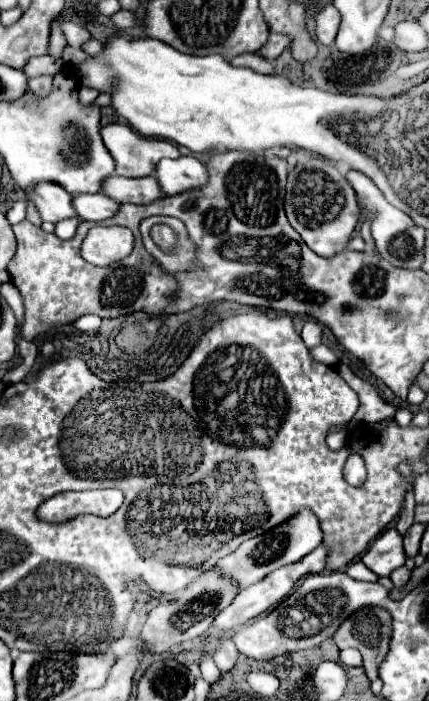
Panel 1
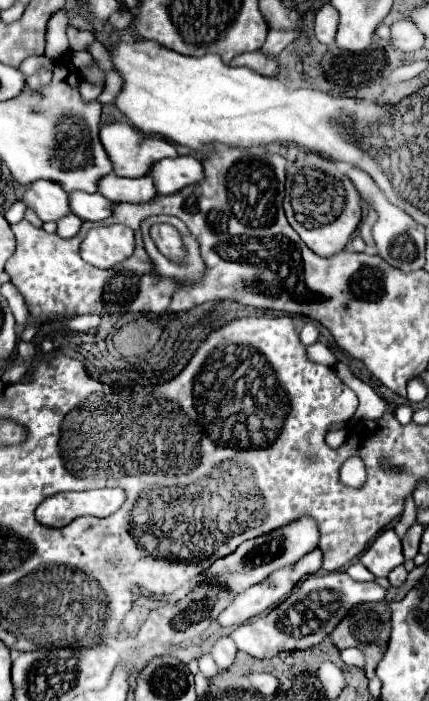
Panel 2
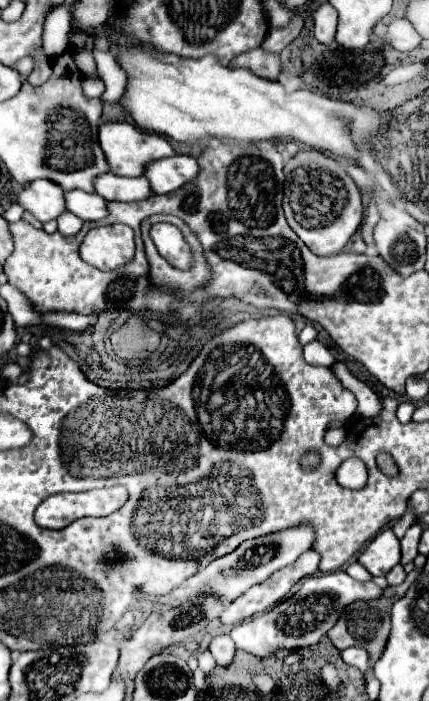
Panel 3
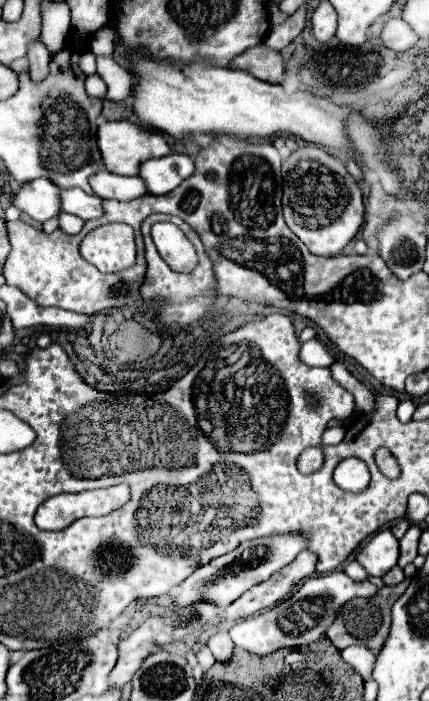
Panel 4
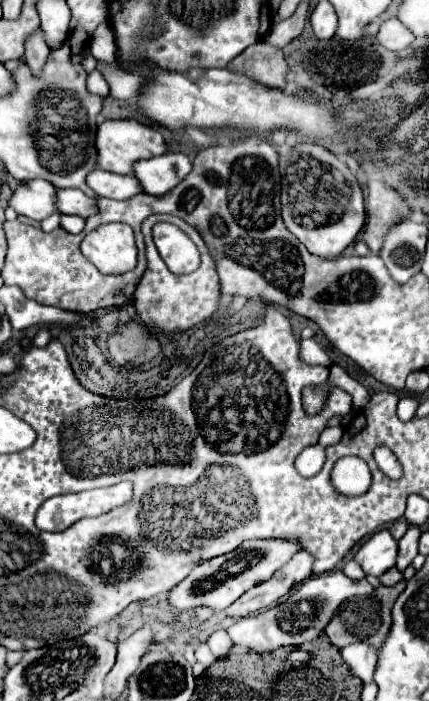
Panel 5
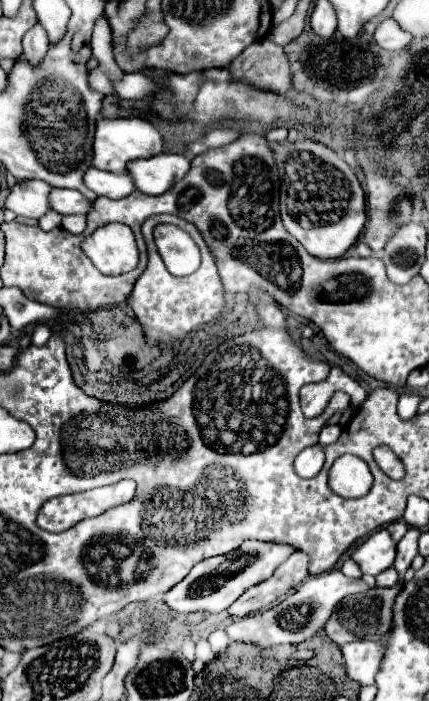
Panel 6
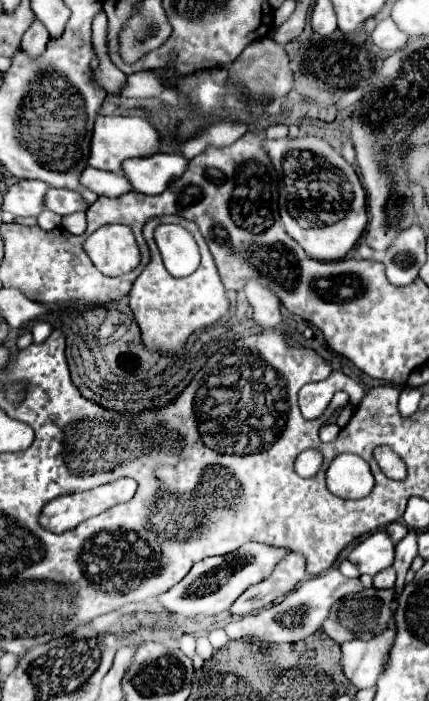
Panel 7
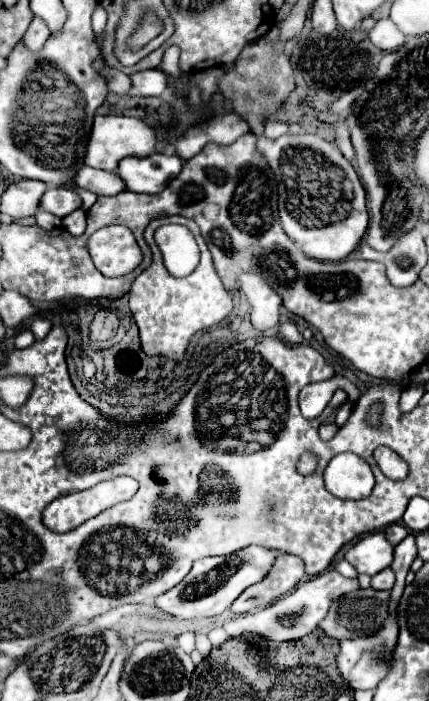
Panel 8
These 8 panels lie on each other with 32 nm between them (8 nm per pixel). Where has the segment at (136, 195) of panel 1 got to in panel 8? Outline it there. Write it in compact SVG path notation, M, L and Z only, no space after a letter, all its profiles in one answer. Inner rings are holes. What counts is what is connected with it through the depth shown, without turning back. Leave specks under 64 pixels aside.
M88 166L80 168L80 172L72 180L72 184L76 188L90 190L98 196L114 196L114 194L126 190L124 182L114 172L100 172L100 170L94 170L94 168L88 168Z

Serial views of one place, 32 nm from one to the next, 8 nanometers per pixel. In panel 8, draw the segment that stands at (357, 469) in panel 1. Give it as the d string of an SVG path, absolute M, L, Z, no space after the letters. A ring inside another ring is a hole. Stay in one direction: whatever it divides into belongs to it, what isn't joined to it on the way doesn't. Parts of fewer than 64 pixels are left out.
M338 454L324 470L324 484L338 498L364 498L374 488L374 474L360 456Z

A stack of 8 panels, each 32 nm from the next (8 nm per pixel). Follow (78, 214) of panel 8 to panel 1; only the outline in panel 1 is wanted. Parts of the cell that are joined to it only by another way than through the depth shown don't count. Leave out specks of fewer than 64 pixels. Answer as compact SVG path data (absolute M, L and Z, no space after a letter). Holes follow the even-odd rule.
M72 218L72 220L62 220L56 224L56 236L61 239L69 239L76 234L76 228L80 224L80 218Z

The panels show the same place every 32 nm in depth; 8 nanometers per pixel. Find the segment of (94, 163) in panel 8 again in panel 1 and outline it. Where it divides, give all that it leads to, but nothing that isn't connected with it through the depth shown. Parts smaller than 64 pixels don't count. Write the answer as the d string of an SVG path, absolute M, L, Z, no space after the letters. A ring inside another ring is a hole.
M108 124L100 134L116 162L116 174L120 176L152 176L162 158L180 156L176 144L160 138L138 136L138 132L134 132L128 124Z

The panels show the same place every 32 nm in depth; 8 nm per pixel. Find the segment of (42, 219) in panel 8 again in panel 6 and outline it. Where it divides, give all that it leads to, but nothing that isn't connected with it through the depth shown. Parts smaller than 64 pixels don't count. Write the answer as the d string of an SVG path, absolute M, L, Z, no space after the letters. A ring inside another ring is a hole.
M51 210L39 219L38 224L42 230L49 232L54 228L60 227L61 215Z

